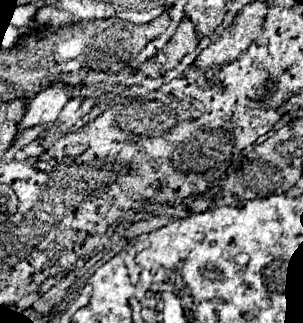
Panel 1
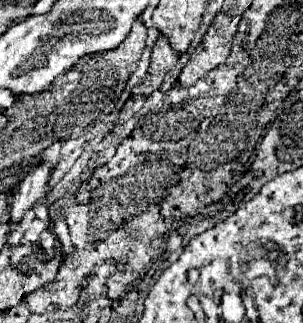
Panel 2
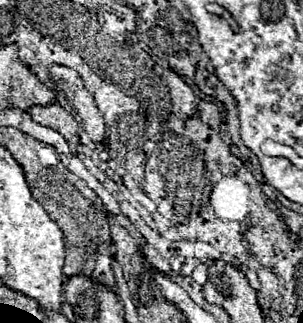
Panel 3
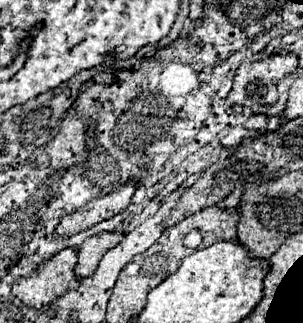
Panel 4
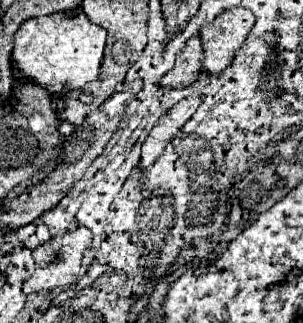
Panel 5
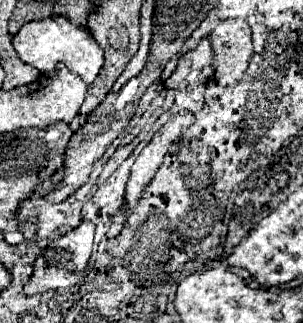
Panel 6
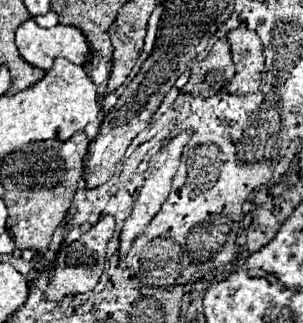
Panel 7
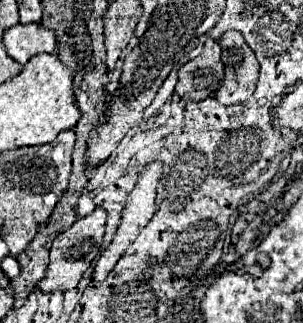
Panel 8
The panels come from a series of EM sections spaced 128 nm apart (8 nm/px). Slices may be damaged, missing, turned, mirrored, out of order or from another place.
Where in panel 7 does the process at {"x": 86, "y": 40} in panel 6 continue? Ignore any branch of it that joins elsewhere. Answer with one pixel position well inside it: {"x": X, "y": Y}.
{"x": 39, "y": 47}

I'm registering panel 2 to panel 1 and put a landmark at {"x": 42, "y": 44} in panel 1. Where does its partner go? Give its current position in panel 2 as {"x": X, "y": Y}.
{"x": 24, "y": 98}

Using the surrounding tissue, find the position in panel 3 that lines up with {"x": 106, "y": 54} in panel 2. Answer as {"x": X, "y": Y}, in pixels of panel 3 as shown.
{"x": 31, "y": 177}

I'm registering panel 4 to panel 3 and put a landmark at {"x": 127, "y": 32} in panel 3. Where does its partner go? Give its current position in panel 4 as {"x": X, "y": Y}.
{"x": 11, "y": 184}

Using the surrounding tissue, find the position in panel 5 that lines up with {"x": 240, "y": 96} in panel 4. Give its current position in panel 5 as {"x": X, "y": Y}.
{"x": 66, "y": 244}

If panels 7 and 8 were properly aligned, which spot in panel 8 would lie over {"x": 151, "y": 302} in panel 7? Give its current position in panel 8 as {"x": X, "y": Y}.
{"x": 137, "y": 300}

